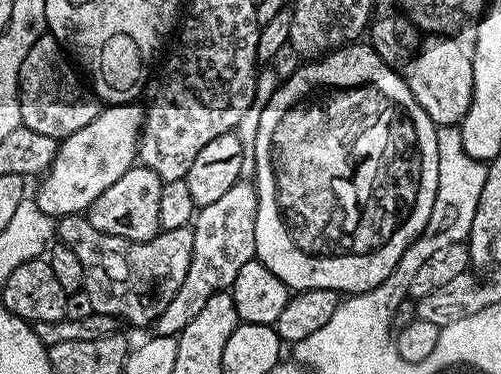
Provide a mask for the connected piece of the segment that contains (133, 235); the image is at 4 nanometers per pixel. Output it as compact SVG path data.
M140 165L129 168L115 185L103 189L89 206L87 217L99 233L123 237L127 241L151 241L161 230L159 225L159 193L162 181L155 172Z

